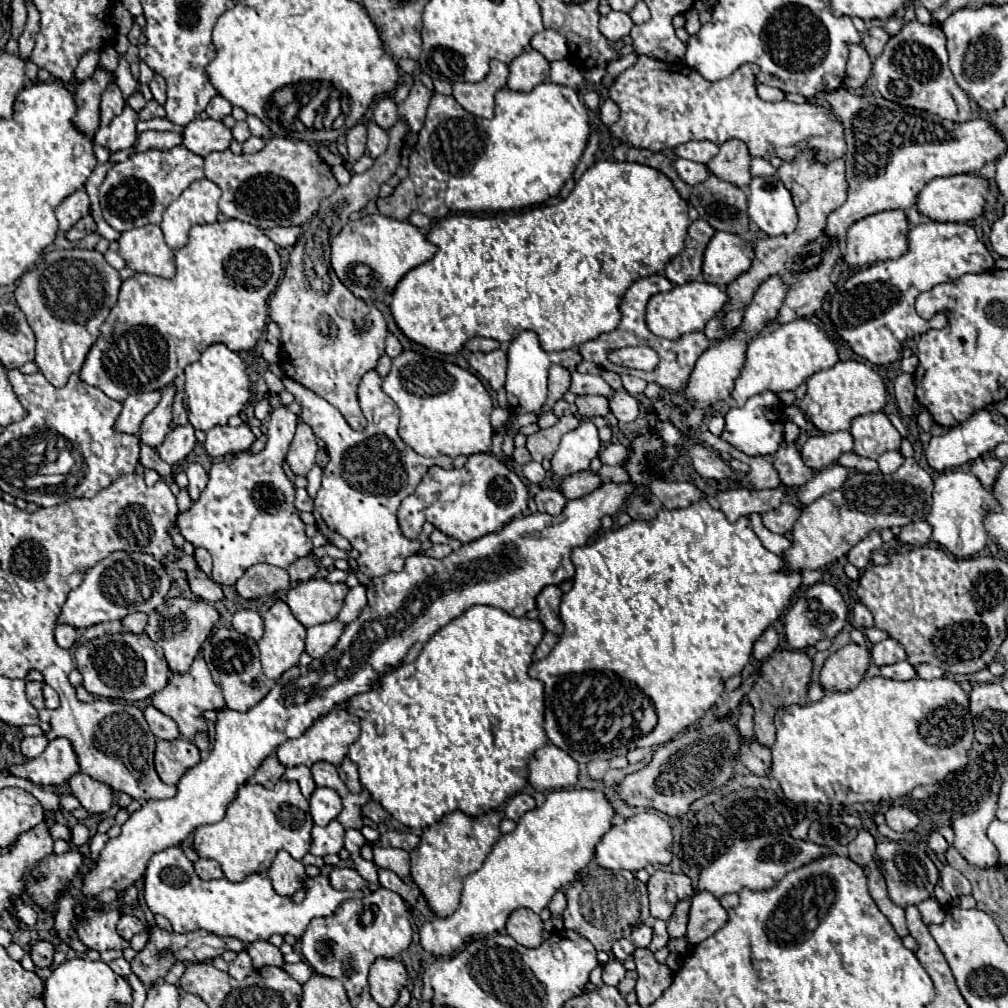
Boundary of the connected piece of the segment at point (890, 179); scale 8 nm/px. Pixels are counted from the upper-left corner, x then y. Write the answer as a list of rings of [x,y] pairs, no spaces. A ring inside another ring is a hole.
[[[843,87],[827,93],[827,101],[845,127],[847,201],[827,217],[821,237],[809,241],[801,249],[791,263],[793,273],[817,267],[831,243],[843,241],[847,229],[855,221],[887,209],[907,209],[915,205],[919,191],[931,179],[977,173],[985,163],[995,161],[1007,149],[1003,137],[985,119],[953,123],[929,111],[887,101],[879,95],[851,95]]]

